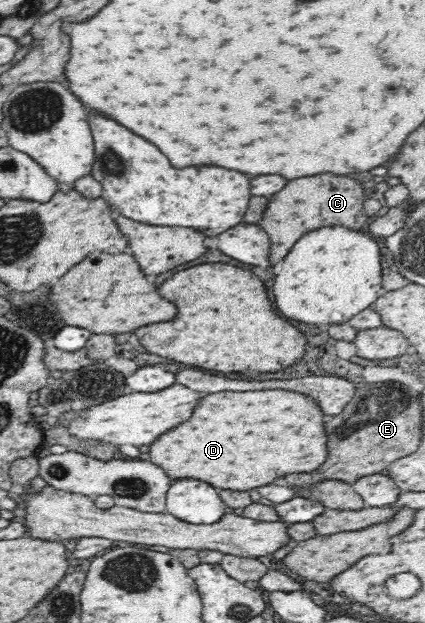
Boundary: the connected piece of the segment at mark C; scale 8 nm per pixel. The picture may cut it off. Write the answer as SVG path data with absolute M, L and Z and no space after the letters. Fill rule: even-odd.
M331 173L323 175L313 175L313 177L299 177L295 181L289 181L285 189L281 189L269 203L263 219L260 221L261 227L270 237L270 257L271 265L281 261L289 249L303 237L303 233L311 230L321 229L327 225L343 226L351 230L359 230L372 218L363 209L365 203L364 185L368 181L357 181L366 179L349 175L347 177L337 177Z

